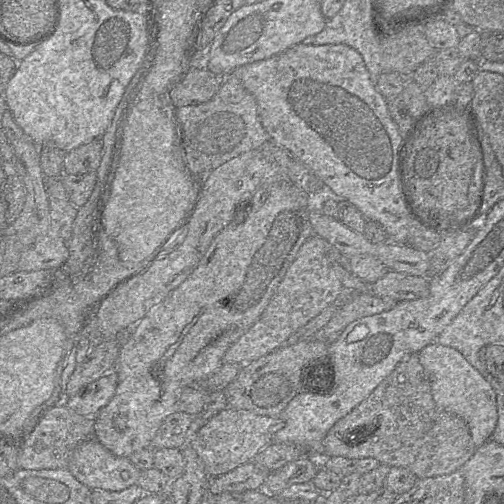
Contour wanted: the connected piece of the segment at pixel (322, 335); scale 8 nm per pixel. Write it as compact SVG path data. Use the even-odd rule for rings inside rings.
M355 294L347 303L341 306L330 321L312 338L331 344L352 322L388 311L393 307L385 305L381 298L371 294Z

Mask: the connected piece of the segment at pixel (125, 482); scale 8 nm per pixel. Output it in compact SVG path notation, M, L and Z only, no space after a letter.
M95 439L84 441L73 450L68 470L90 490L108 491L137 484L141 473L128 458L114 455Z

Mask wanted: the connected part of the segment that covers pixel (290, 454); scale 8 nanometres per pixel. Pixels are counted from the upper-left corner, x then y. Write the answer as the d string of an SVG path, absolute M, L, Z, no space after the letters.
M414 353L402 360L364 401L331 427L321 442L321 454L308 454L292 443L270 443L249 462L272 472L303 456L312 456L320 468L321 461L328 457L374 458L389 467L406 468L421 479L459 470L476 448L465 421L435 404L428 377L419 363L418 353Z

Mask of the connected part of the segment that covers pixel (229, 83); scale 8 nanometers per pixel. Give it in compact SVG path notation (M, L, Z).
M234 74L220 78L220 89L211 100L176 107L176 117L183 129L188 165L205 176L225 162L247 151L259 149L270 139L258 115L256 100L242 81Z

